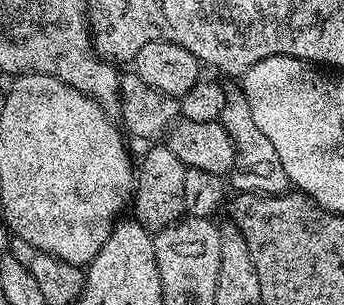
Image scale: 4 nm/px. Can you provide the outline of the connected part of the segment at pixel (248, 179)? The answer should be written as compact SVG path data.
M228 90L226 92L227 100L223 112L218 117L218 122L222 123L225 133L229 133L229 137L235 143L235 166L229 175L229 183L236 188L236 192L245 195L281 195L288 190L289 184L287 174L285 173L285 165L281 165L281 161L277 157L277 149L273 149L269 137L265 137L265 133L261 133L261 129L257 129L257 121L253 121L253 113L249 109L249 101L244 97L242 90Z

